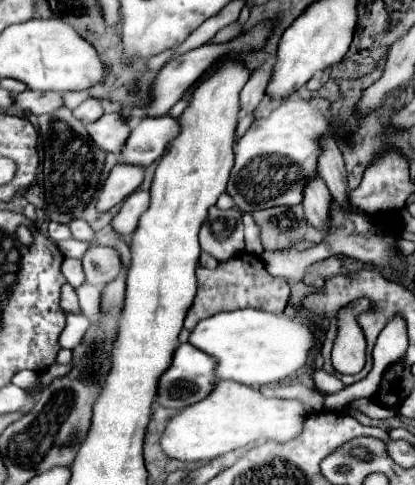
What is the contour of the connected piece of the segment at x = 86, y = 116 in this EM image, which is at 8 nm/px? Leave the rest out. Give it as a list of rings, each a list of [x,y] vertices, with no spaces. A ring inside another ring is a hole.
[[[87,97],[77,109],[73,109],[73,115],[75,119],[81,119],[83,123],[91,123],[95,119],[99,119],[103,115],[103,105],[97,97]]]

